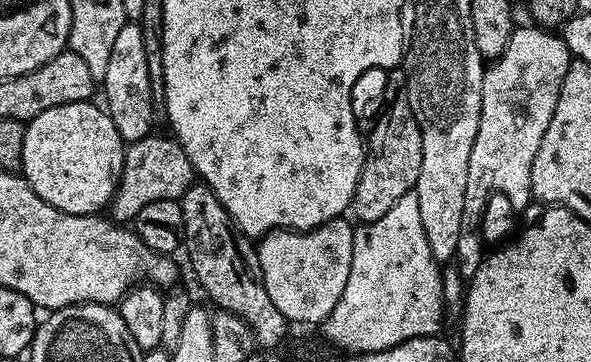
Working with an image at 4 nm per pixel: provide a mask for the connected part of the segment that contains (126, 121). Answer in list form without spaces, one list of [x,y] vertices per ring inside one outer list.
[[[127,24],[115,37],[114,48],[111,49],[110,60],[106,64],[106,72],[102,81],[102,94],[103,90],[104,98],[108,101],[106,103],[108,114],[114,120],[114,128],[118,128],[120,137],[124,139],[125,143],[137,142],[153,133],[152,125],[156,122],[156,106],[158,110],[158,102],[152,93],[150,64],[146,64],[146,48],[142,44],[142,32],[139,25]]]

